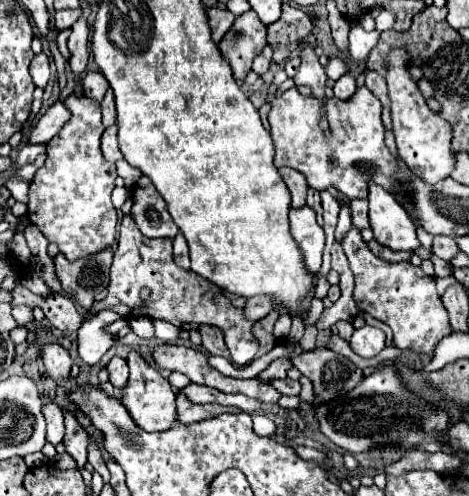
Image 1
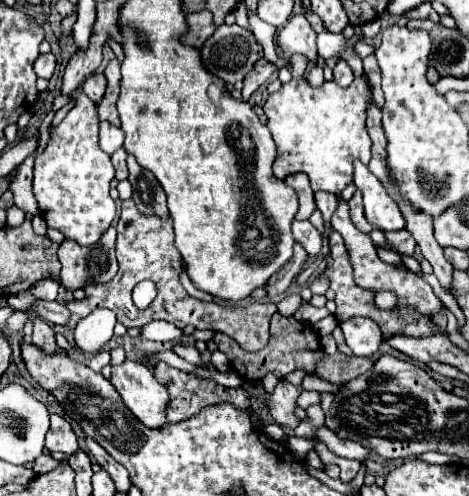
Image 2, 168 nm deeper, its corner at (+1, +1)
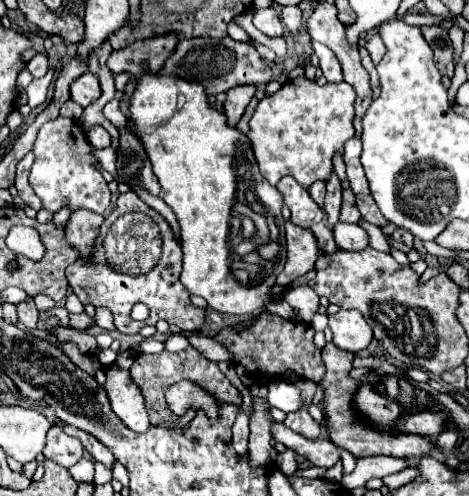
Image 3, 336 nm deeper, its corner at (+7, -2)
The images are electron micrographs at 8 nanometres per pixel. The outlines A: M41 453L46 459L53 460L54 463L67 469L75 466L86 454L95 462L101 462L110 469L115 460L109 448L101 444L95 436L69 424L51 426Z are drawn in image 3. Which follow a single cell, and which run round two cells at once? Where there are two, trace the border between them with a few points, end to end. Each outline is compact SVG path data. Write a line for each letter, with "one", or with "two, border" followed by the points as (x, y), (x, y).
A: two, border (62, 426), (68, 434), (81, 444), (86, 453)

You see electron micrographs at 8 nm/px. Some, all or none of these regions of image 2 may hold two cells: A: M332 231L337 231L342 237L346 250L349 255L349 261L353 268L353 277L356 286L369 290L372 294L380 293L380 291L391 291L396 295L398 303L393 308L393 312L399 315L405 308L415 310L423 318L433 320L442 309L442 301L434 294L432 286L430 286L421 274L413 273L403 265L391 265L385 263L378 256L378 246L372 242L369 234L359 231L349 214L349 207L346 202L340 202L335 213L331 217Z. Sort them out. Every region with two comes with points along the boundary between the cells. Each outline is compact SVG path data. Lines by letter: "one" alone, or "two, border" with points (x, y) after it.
A: one

